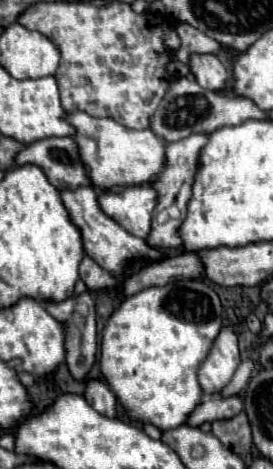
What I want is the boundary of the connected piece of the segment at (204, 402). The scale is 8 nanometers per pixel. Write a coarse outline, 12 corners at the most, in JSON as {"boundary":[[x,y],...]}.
{"boundary":[[204,394],[186,424],[232,418],[242,412],[238,396]]}

